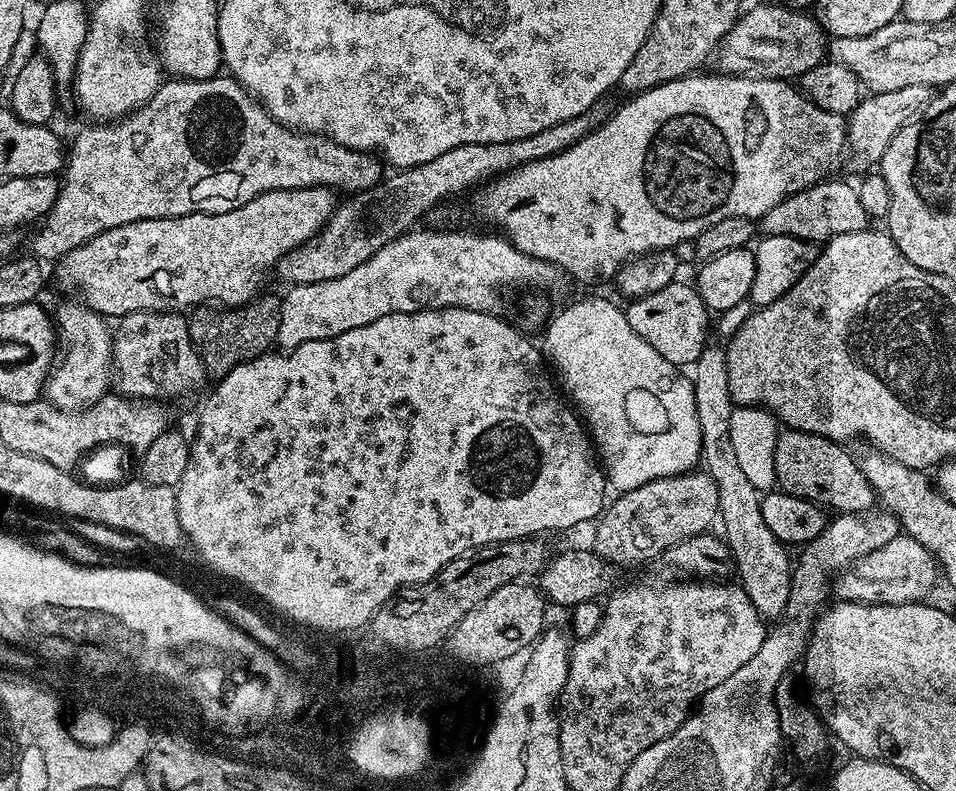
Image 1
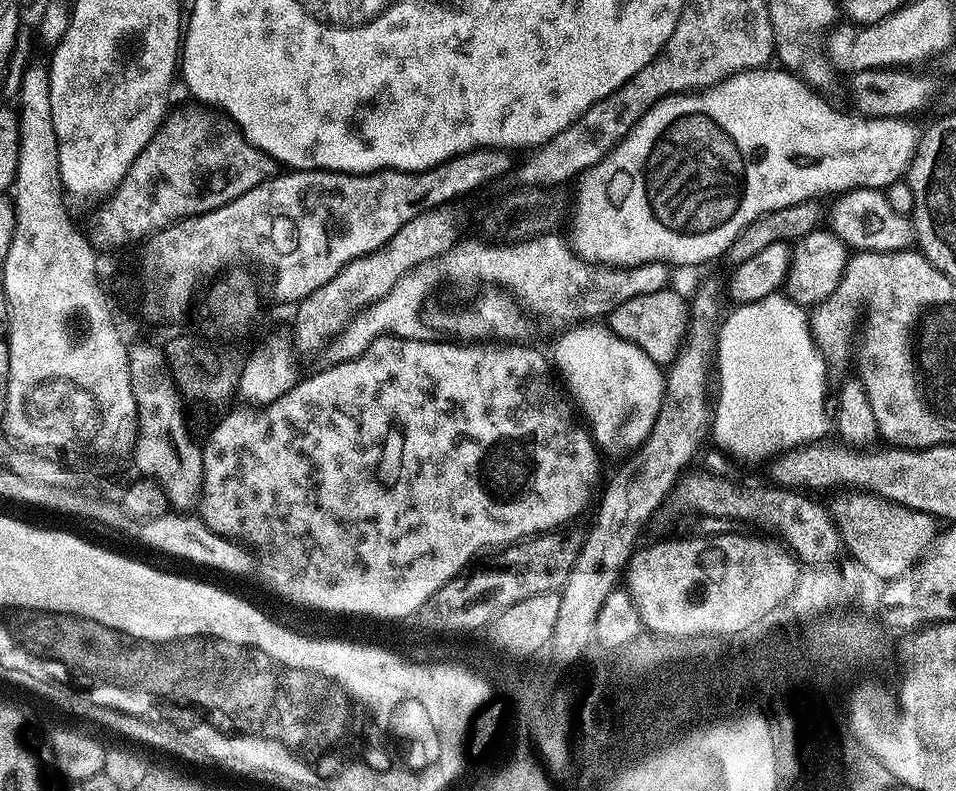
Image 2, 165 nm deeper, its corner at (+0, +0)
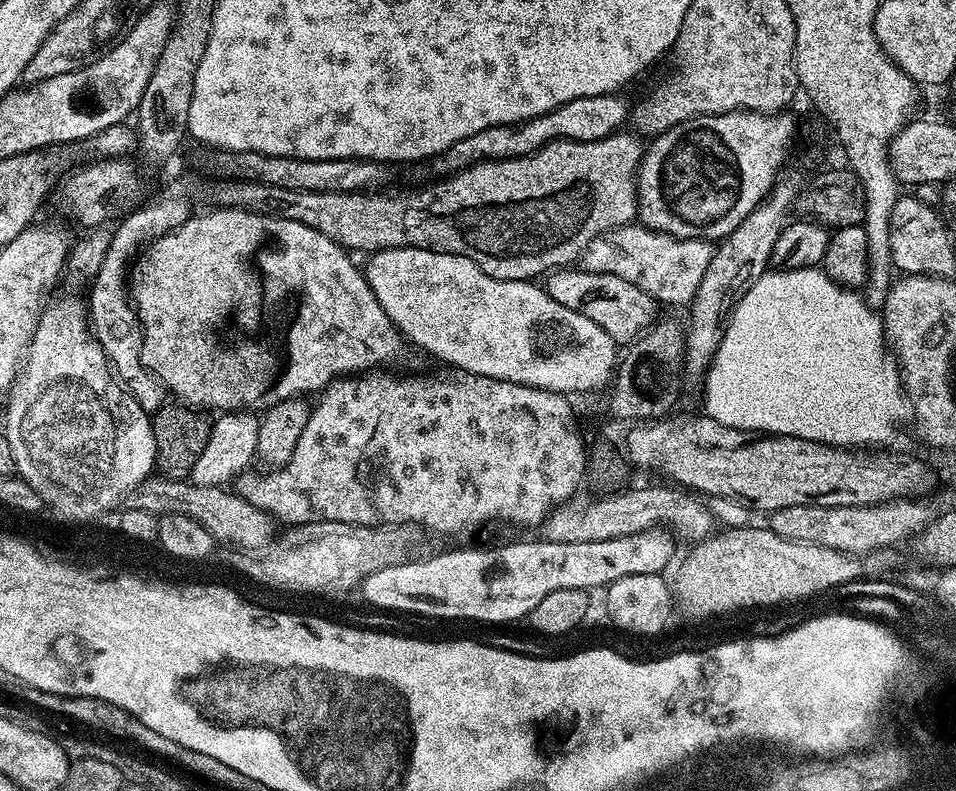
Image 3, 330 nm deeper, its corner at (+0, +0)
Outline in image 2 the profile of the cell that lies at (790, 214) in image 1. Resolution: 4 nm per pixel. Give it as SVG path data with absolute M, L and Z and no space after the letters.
M856 188L853 192L837 195L835 200L836 205L830 208L830 231L849 249L856 252L903 252L913 247L911 219L897 214L881 189Z

